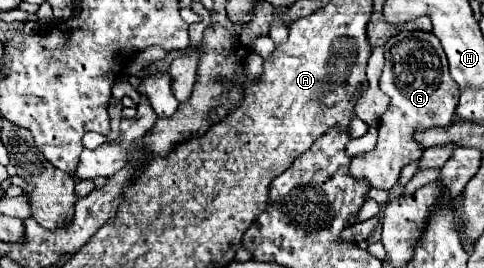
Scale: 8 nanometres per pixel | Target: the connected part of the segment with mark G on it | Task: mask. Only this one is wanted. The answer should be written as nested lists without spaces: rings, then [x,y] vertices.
[[[399,32],[385,46],[381,90],[391,98],[391,106],[379,120],[377,146],[351,160],[351,176],[355,180],[367,180],[371,188],[391,190],[399,180],[401,168],[419,160],[423,154],[413,134],[431,126],[445,128],[453,122],[455,104],[459,104],[459,86],[451,80],[447,56],[435,34]]]

